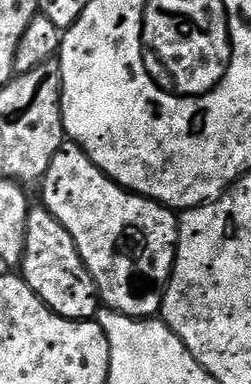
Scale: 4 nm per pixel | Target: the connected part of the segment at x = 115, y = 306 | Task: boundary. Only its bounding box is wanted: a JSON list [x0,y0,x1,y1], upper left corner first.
[40,142,178,318]

